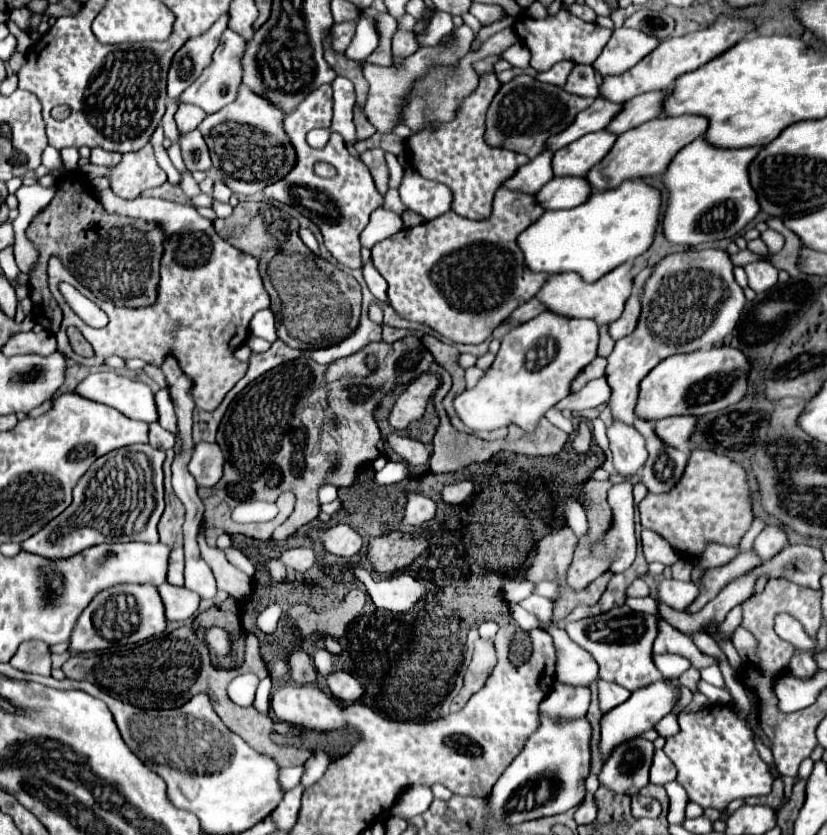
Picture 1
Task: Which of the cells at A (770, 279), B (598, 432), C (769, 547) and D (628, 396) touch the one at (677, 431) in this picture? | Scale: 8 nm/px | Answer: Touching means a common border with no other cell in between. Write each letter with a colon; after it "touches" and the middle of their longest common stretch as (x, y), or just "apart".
A: apart
B: apart
C: apart
D: apart

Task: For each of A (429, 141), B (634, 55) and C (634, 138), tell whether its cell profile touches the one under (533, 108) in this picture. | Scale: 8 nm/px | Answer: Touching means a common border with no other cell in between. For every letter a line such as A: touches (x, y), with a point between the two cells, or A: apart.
A: touches (498, 147)
B: apart
C: apart

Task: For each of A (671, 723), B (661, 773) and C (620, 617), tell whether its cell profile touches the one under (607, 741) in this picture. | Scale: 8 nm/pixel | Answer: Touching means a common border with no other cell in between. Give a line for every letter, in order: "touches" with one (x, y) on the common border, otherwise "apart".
A: touches (664, 717)
B: apart
C: touches (647, 685)

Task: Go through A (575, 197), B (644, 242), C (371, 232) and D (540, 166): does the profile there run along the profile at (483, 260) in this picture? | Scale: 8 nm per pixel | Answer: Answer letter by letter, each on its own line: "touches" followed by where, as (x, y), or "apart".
A: touches (540, 203)
B: touches (524, 254)
C: touches (387, 237)
D: touches (519, 190)

